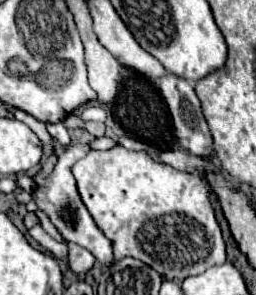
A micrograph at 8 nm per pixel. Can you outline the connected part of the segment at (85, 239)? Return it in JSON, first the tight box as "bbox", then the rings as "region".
{"bbox":[31,142,113,264],"region":[[[79,142],[79,144],[69,144],[59,156],[57,156],[57,164],[53,168],[53,172],[49,176],[39,176],[39,172],[31,174],[31,178],[35,180],[37,188],[33,190],[33,202],[37,204],[37,208],[41,212],[47,214],[47,218],[53,222],[53,226],[59,230],[59,234],[67,240],[67,242],[75,242],[83,248],[87,248],[101,264],[111,264],[113,262],[113,250],[111,250],[111,242],[105,238],[105,234],[97,228],[97,224],[93,222],[89,210],[85,208],[79,192],[77,192],[77,184],[75,184],[75,176],[71,174],[71,166],[83,158],[89,152],[89,144]]]}

